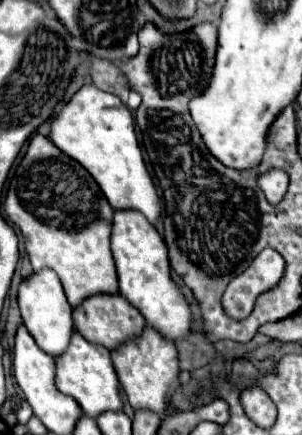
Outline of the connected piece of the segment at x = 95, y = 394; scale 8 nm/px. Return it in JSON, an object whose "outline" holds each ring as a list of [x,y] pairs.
{"outline":[[[73,332],[65,354],[55,356],[55,386],[59,392],[75,398],[81,410],[91,418],[97,418],[107,410],[123,410],[121,396],[117,390],[119,380],[113,370],[109,350],[83,340],[83,336],[77,332]]]}

